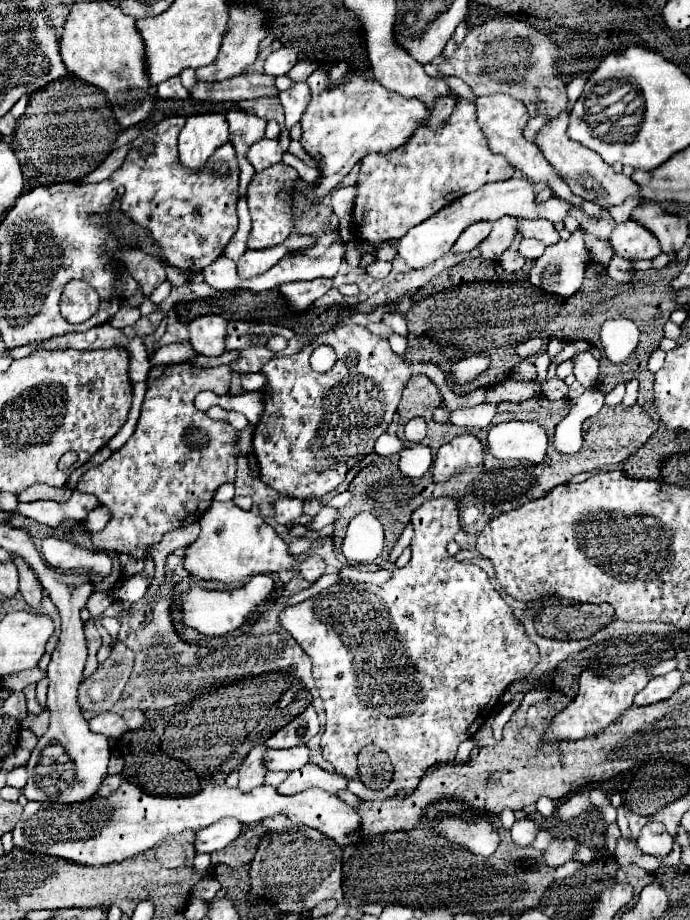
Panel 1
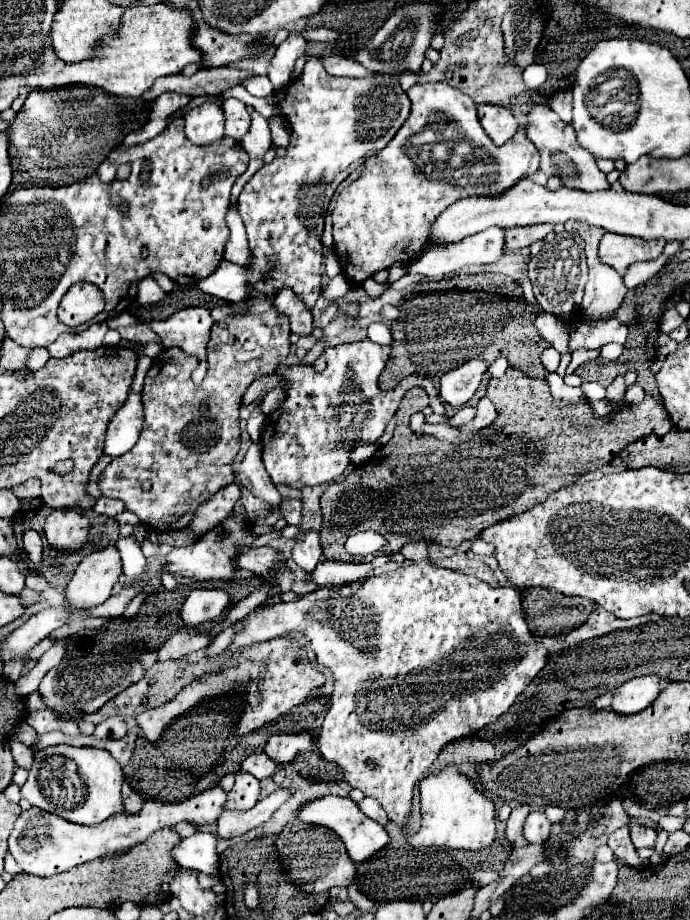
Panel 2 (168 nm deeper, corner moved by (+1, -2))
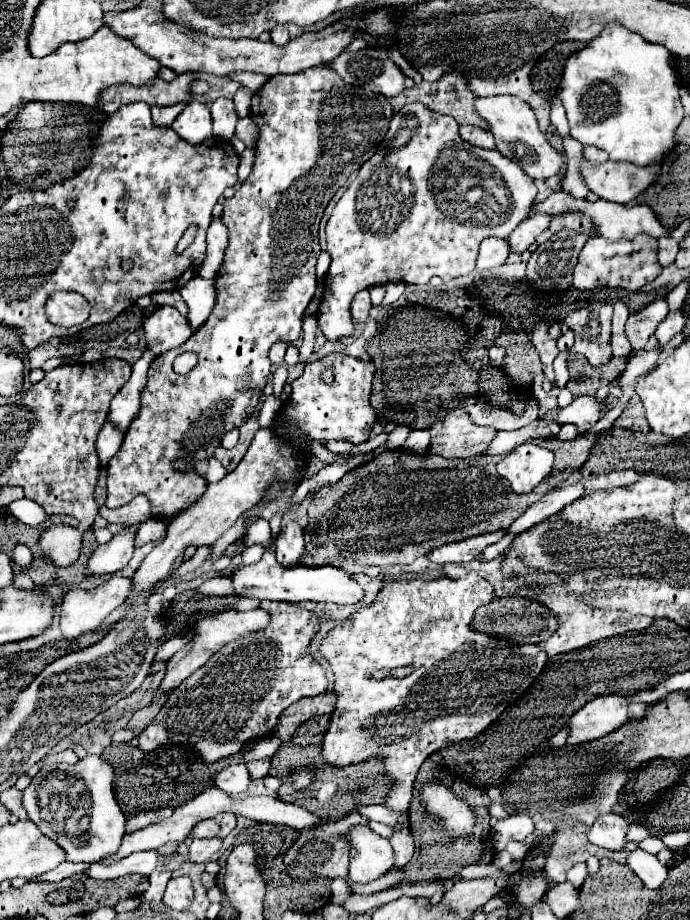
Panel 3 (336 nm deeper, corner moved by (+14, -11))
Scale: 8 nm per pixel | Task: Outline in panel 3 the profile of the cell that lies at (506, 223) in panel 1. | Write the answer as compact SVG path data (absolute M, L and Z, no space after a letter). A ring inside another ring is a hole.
M537 212L535 216L523 220L523 222L513 230L513 234L507 238L509 244L511 244L511 252L519 252L519 254L525 252L525 250L537 240L537 236L539 236L543 230L549 228L549 222L551 222L551 218L549 218L547 214L543 214L543 212Z

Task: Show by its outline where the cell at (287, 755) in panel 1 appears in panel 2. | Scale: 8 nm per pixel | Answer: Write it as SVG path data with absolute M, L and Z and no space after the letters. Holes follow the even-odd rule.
M258 753L258 755L248 755L242 761L242 771L252 773L256 779L266 779L272 773L276 773L282 765L278 765L274 759L268 759L266 753Z

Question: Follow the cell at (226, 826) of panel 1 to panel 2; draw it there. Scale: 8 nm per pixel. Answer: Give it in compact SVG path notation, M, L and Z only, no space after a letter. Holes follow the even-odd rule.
M196 831L192 837L186 837L172 851L174 859L182 867L198 869L200 873L216 875L218 873L218 853L216 853L218 837L208 831Z

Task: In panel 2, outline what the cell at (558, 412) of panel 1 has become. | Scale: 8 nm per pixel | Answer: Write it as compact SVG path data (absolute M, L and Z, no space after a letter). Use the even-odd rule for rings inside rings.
M508 367L502 379L490 379L486 397L498 409L498 419L482 431L487 429L493 433L495 440L498 440L497 444L503 447L502 455L496 447L474 447L474 441L452 445L410 431L410 417L428 407L429 397L422 391L422 387L412 387L412 391L408 389L406 397L402 399L396 411L398 425L394 429L394 437L384 447L380 447L372 459L358 465L348 477L344 477L338 483L332 483L320 499L324 515L320 531L324 557L344 561L344 541L354 531L362 529L374 529L386 537L386 545L380 553L400 551L406 541L414 541L420 537L430 537L446 547L458 547L462 545L462 541L474 541L484 529L542 503L550 493L574 483L580 475L608 465L622 449L626 449L634 441L650 433L666 435L674 427L666 409L660 403L656 403L650 395L646 395L640 405L620 407L608 413L606 417L594 417L588 405L564 405L564 401L556 401L550 395L548 383L544 379L530 379L514 367ZM503 439L507 439L507 445L509 443L514 447L520 447L522 443L534 443L535 447L546 449L545 454L536 465L522 461L522 457L507 457L513 455L504 449Z

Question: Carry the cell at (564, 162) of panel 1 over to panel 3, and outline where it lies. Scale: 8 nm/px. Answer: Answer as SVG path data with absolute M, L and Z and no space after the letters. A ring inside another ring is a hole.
M479 96L475 98L475 112L489 124L489 130L495 136L497 152L517 162L523 172L533 180L547 180L555 176L561 168L563 156L547 142L545 134L537 128L537 118L527 102L517 96Z

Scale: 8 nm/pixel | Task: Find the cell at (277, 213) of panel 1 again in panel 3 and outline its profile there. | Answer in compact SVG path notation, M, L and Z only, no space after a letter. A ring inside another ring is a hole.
M311 68L311 70L305 70L305 72L299 72L295 76L273 76L269 78L269 82L263 84L263 88L259 88L255 94L253 94L253 100L251 100L251 120L257 124L259 128L259 138L257 138L257 146L255 146L255 162L253 162L253 170L249 174L249 178L245 180L245 184L235 192L233 200L225 200L225 210L223 210L223 224L227 226L229 230L229 244L225 248L225 258L223 258L223 264L221 264L221 270L219 270L219 278L215 278L215 288L217 288L217 300L215 300L215 308L211 312L211 316L207 318L207 322L179 348L173 348L161 356L157 356L149 368L149 382L145 386L145 392L143 392L143 400L141 400L141 412L137 416L137 420L133 420L129 432L125 434L125 440L123 440L123 446L119 448L117 456L111 458L109 466L107 466L107 508L119 508L127 502L131 502L133 496L137 494L145 494L149 500L151 500L151 506L153 506L153 514L155 518L169 518L185 508L189 508L207 488L207 482L203 478L199 478L197 474L177 474L173 472L173 458L185 458L185 460L203 460L203 458L211 458L213 456L213 448L219 446L221 438L225 432L233 430L233 428L239 428L241 424L245 424L249 420L249 416L253 414L257 402L259 402L259 396L269 380L269 374L271 374L271 362L267 358L269 354L269 348L275 344L275 342L293 342L299 338L301 334L301 324L303 324L303 312L307 308L307 304L311 302L313 294L315 294L315 286L317 286L317 276L315 276L315 264L317 264L317 258L321 254L321 246L319 246L319 222L323 218L323 212L329 204L329 200L335 196L335 192L347 182L347 178L361 168L363 162L367 162L377 146L383 142L387 130L389 130L389 122L391 122L391 116L393 116L393 110L391 110L391 104L385 96L381 94L373 94L365 88L355 88L355 86L343 86L341 82L341 76L335 74L335 70L331 68ZM181 352L195 352L199 354L199 364L185 376L179 376L173 372L171 364L173 364L173 358Z

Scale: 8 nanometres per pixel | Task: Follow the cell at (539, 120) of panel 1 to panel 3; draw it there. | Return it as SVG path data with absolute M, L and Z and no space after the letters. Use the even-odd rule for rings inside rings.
M407 104L391 120L379 154L373 154L361 168L347 192L335 204L327 222L327 252L333 262L325 276L325 292L317 312L317 324L327 340L353 336L351 318L353 296L369 286L385 282L429 284L433 276L449 282L475 268L481 240L495 236L507 238L537 202L537 188L519 164L495 150L481 150L461 140L459 124L451 116L429 112L423 104Z

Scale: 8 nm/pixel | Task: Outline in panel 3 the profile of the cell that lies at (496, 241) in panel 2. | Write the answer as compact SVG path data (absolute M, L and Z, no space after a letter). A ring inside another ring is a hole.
M489 238L481 242L477 268L493 268L505 264L507 258L509 258L509 242L501 238Z

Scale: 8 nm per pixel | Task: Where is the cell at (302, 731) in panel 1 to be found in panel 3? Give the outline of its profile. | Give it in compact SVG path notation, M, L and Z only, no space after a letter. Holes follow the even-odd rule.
M269 758L267 760L257 760L257 762L249 762L247 764L247 770L249 770L249 776L251 780L257 780L257 778L265 778L269 774Z

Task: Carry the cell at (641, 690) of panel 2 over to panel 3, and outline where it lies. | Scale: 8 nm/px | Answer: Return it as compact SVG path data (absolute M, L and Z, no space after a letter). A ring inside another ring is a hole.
M621 694L597 696L595 700L587 702L571 716L567 724L567 746L579 746L591 740L599 740L609 732L621 728L627 722L627 708L629 702Z

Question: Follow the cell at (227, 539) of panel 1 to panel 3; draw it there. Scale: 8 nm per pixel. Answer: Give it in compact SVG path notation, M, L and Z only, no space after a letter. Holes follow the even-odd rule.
M113 576L109 580L105 580L99 586L89 588L73 588L71 592L65 594L63 602L61 602L61 630L63 636L73 640L77 636L81 636L83 632L93 632L99 628L99 624L103 622L103 618L107 618L117 606L121 606L127 600L127 594L131 590L131 580L123 578L123 576Z

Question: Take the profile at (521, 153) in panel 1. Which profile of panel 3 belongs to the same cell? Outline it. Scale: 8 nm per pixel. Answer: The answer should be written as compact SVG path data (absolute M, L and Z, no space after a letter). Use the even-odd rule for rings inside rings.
M461 126L459 134L465 142L469 142L473 146L487 148L487 150L495 148L495 140L493 140L493 134L489 130L481 130L481 128L473 128L473 126Z

